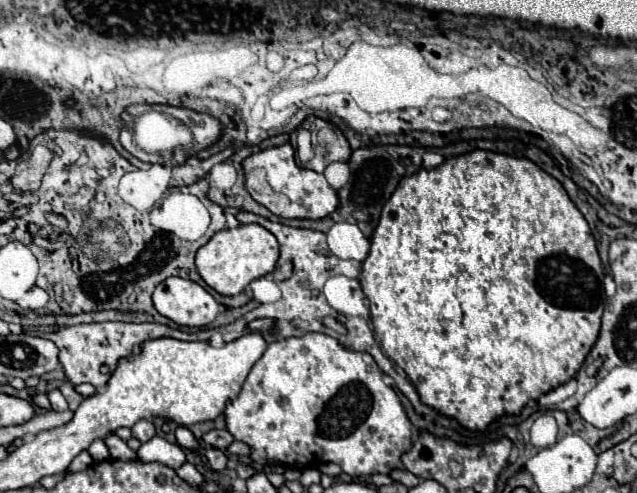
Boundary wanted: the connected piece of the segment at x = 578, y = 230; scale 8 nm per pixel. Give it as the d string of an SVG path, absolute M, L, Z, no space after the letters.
M473 150L469 154L449 158L433 170L419 170L399 182L397 190L381 210L359 282L369 298L375 336L379 332L379 342L387 358L405 370L425 406L457 420L467 430L485 430L491 422L505 414L517 416L529 400L539 400L543 394L573 380L591 346L595 346L599 338L605 308L603 268L595 248L595 238L591 236L587 220L569 200L563 186L527 158L513 158L485 150Z

